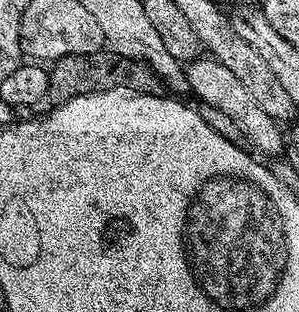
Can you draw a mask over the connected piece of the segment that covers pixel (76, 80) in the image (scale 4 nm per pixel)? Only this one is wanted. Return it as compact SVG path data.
M112 51L67 55L52 62L49 69L49 97L55 99L54 102L69 101L72 97L102 93L108 89L126 89L132 93L146 93L152 97L164 97L167 93L165 82L146 61L127 59Z

